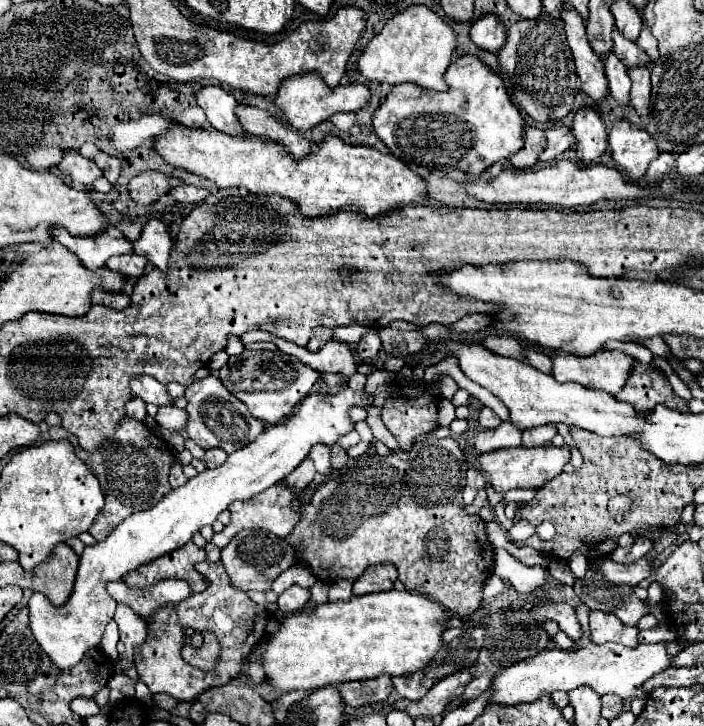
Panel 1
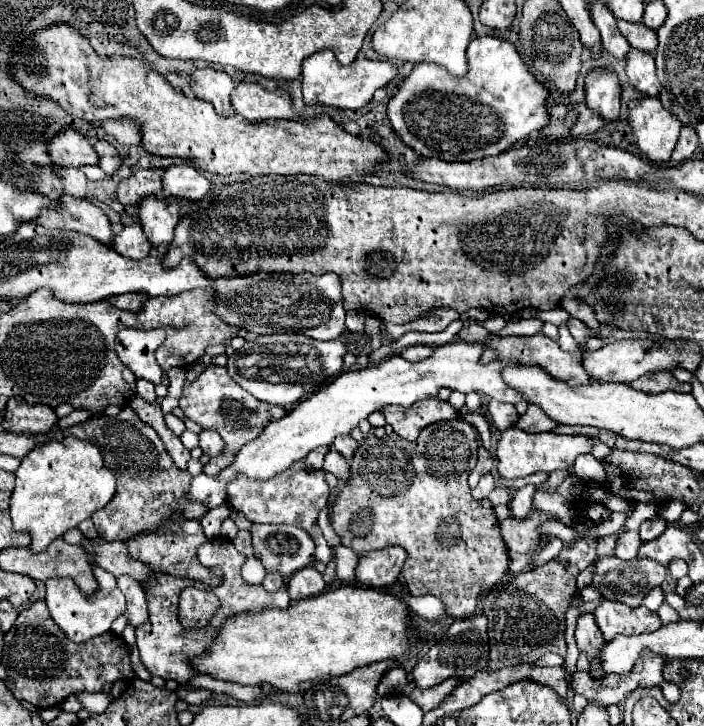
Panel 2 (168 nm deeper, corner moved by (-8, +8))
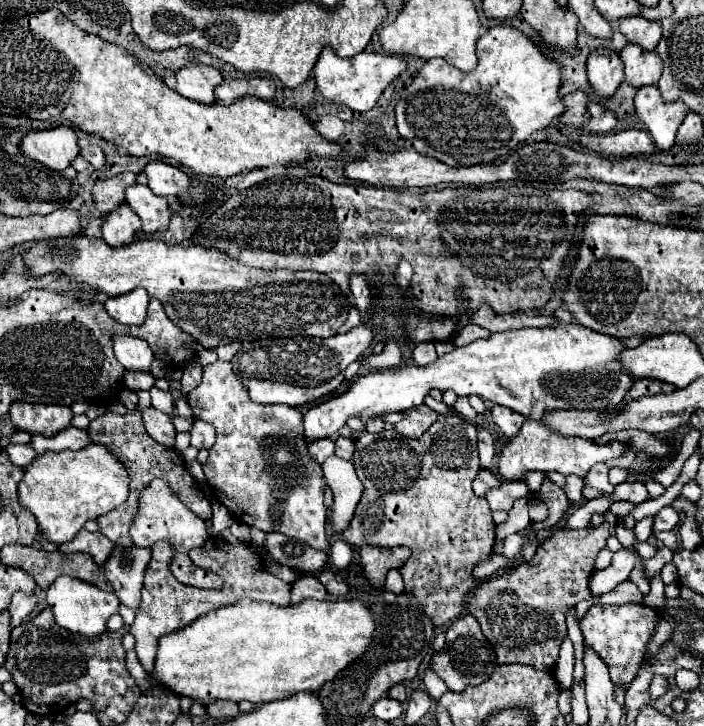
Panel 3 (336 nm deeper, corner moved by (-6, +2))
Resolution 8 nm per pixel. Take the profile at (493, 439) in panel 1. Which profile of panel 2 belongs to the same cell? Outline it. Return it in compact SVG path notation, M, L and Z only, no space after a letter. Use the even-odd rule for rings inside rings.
M530 404L528 412L524 416L520 416L516 426L526 432L546 432L546 430L554 430L558 424L552 418L548 418L542 408Z

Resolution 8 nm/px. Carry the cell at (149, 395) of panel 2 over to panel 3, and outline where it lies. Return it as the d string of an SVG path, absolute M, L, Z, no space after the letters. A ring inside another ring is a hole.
M126 372L124 374L124 386L128 390L140 392L140 390L150 390L154 386L154 376L144 374L144 372Z

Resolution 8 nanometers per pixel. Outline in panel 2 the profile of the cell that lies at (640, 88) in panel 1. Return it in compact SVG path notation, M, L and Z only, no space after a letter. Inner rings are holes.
M630 50L626 56L626 74L630 84L646 96L658 96L660 92L660 82L656 78L656 66L654 66L654 56L642 50Z

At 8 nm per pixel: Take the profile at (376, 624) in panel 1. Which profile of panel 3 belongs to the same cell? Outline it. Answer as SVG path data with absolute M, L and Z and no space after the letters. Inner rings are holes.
M244 598L232 606L224 606L202 616L196 624L190 624L180 632L162 636L152 678L180 696L192 696L202 704L218 698L266 704L290 698L298 692L318 692L324 682L332 680L338 672L370 650L374 632L374 614L360 600L304 600L296 606L276 606Z

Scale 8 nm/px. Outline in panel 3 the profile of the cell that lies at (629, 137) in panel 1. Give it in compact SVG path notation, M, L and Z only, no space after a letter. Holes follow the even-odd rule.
M640 88L634 98L634 110L640 122L650 132L654 144L662 152L670 152L674 146L676 130L684 122L688 108L682 102L662 102L656 88Z

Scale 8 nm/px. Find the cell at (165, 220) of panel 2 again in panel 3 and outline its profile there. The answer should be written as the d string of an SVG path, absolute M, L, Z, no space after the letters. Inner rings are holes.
M136 184L126 190L126 204L138 214L142 220L142 228L148 234L168 230L172 212L166 198L156 196L148 186Z

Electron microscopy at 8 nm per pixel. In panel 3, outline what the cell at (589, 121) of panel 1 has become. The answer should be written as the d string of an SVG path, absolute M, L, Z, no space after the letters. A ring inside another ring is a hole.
M598 48L588 56L588 82L592 84L594 94L600 100L610 100L616 94L622 80L624 64L620 64L618 54Z

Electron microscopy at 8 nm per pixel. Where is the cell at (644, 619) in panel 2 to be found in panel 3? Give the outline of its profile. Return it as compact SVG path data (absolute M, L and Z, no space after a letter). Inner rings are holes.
M594 604L586 616L580 620L580 630L584 636L584 644L592 646L602 660L606 660L610 668L610 678L614 684L628 684L638 674L640 662L644 658L644 648L656 626L656 612L646 604L622 604L622 606L600 606Z

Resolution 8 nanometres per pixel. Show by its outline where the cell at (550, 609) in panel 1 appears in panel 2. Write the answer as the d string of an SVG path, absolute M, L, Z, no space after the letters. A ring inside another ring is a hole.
M584 614L578 618L576 626L576 644L580 650L586 650L586 654L598 654L598 646L602 646L604 636L600 634L592 614Z

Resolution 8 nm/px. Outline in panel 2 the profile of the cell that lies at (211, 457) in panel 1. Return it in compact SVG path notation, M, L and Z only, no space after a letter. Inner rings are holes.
M204 428L200 432L200 448L208 456L218 456L222 452L222 448L224 448L224 440L218 436L218 432Z

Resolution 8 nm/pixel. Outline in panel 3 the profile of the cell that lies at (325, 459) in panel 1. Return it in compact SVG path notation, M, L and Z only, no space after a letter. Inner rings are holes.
M330 456L328 460L324 460L322 472L324 472L326 484L334 494L332 528L336 534L340 534L350 524L364 486L356 476L354 466L348 460L342 460L338 456Z

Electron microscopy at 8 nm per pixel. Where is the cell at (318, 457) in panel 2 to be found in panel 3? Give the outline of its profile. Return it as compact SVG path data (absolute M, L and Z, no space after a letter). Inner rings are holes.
M330 438L328 440L318 440L316 444L308 444L308 452L318 464L322 464L328 456L334 454L334 442Z

